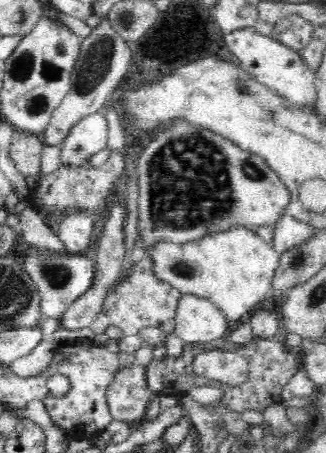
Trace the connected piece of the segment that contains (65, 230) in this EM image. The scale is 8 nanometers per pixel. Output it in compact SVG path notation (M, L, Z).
M83 211L64 218L55 229L60 243L68 253L83 253L94 231L95 213Z

